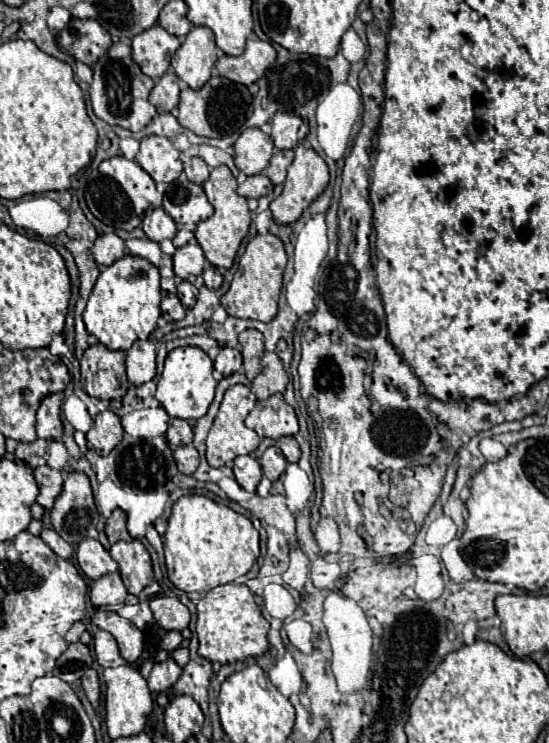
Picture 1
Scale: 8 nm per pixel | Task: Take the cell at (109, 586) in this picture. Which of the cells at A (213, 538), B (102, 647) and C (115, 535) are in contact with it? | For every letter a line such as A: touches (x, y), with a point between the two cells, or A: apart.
A: apart
B: apart
C: apart

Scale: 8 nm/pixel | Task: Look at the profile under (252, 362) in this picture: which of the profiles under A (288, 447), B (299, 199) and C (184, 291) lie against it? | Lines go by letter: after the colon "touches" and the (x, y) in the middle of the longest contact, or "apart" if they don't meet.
A: apart
B: apart
C: apart

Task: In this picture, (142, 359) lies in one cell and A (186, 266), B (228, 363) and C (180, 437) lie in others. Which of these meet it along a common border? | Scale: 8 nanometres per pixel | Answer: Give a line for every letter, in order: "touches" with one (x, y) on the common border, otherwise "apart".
A: apart
B: apart
C: apart

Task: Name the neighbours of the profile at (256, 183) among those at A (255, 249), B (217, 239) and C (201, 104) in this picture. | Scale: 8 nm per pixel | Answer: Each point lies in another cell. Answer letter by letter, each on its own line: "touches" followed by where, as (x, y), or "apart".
A: apart
B: touches (238, 193)
C: apart

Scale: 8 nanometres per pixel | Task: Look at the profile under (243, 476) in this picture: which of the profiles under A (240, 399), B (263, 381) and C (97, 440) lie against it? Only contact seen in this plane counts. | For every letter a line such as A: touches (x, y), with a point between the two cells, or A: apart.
A: touches (239, 456)
B: apart
C: apart

